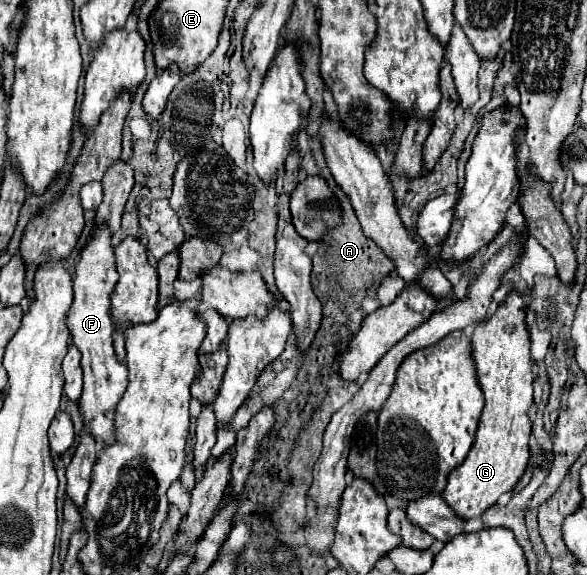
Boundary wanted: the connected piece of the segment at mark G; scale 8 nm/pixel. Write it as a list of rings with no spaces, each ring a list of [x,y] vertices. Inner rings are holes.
[[[505,298],[497,312],[473,336],[473,364],[479,386],[485,394],[485,408],[479,420],[475,442],[463,460],[447,476],[443,500],[463,520],[481,516],[501,494],[511,492],[523,476],[529,462],[531,420],[527,416],[533,404],[533,360],[529,356],[529,334],[525,324],[525,304],[521,298]]]

